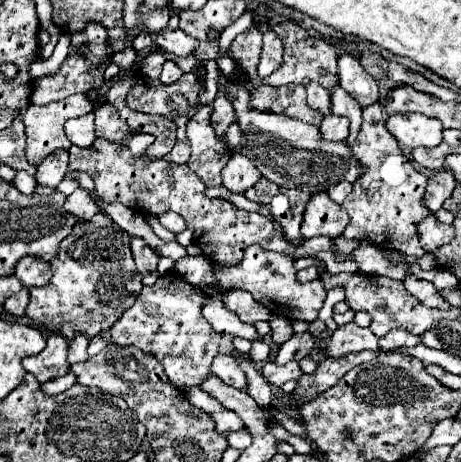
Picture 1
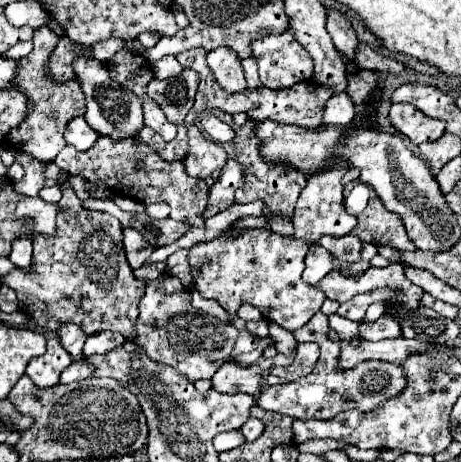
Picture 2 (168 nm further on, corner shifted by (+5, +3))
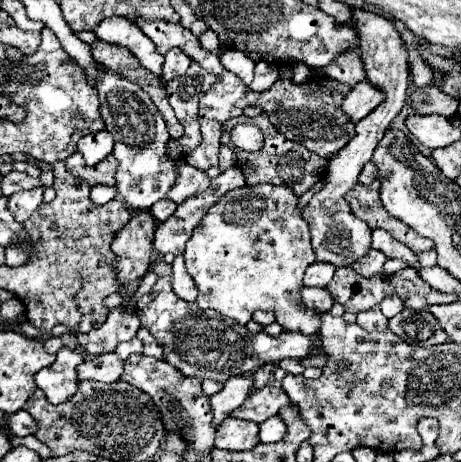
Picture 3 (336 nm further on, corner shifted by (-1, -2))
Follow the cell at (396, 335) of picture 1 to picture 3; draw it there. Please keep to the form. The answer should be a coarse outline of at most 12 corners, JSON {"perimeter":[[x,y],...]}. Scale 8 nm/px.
{"perimeter":[[378,306],[356,316],[356,324],[368,332],[388,330],[388,318]]}

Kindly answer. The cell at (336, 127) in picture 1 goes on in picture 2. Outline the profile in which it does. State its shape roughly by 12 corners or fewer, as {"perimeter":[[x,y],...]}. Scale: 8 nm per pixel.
{"perimeter":[[336,93],[324,107],[326,125],[348,127],[354,103],[348,93]]}

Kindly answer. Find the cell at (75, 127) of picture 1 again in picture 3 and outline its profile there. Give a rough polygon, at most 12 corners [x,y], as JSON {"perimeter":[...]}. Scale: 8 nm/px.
{"perimeter":[[108,130],[78,140],[88,166],[94,166],[112,152]]}

